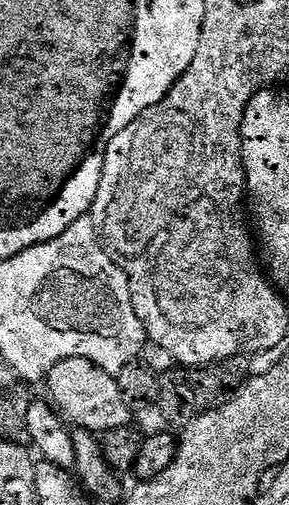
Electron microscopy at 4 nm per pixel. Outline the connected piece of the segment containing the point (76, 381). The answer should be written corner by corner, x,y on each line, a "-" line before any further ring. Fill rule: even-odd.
84,358
61,360
51,366
51,370
45,379
46,386
48,394
46,397
49,399
50,405
67,422
68,420
71,421
75,428
100,432
116,430
121,426
121,420
119,420
121,395
117,390
117,384
114,382
112,375
108,371
102,370
97,364
93,364
-
95,398
99,402
108,398
111,403
104,410
99,410
95,414

